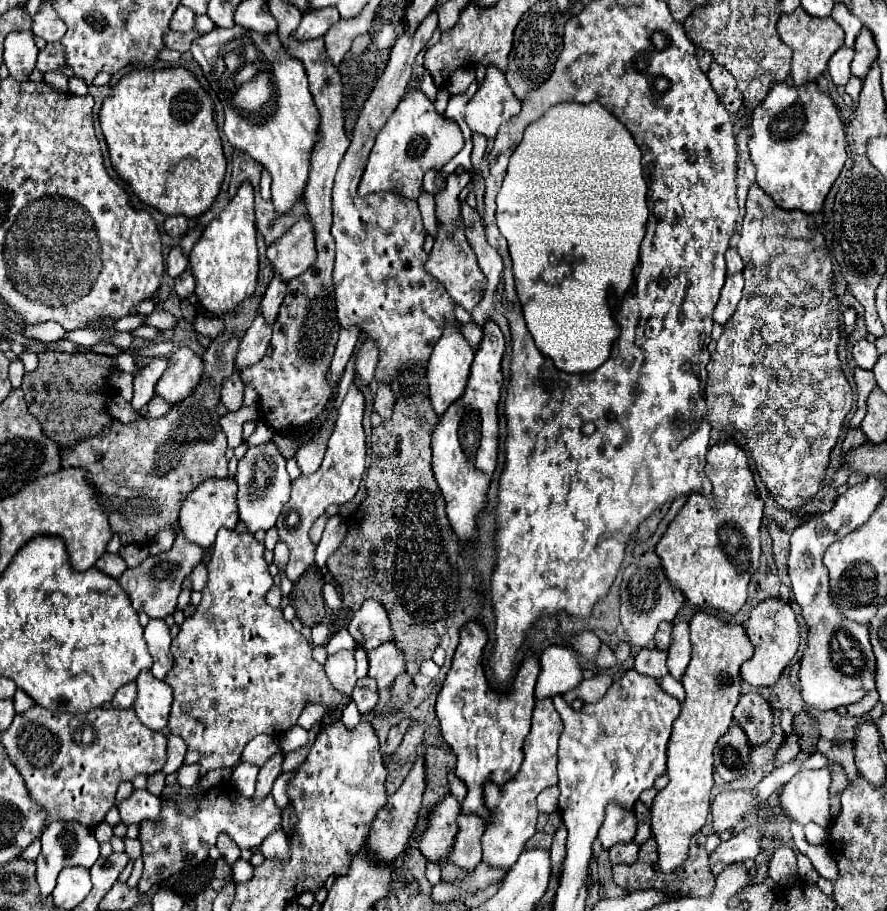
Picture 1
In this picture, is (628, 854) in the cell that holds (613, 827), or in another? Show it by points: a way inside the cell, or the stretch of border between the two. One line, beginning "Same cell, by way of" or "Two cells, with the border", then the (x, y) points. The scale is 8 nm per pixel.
Two cells, with the border (608, 851), (611, 849), (611, 846), (618, 844), (618, 841), (634, 841)

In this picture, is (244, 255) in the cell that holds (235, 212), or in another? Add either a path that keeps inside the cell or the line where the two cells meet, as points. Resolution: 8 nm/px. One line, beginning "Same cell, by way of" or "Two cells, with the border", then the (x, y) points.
Same cell, by way of (249, 234)

